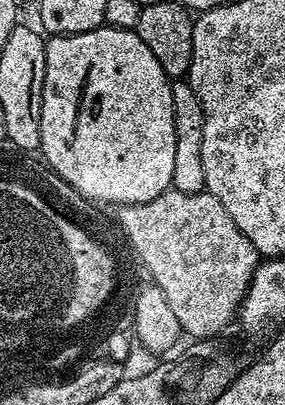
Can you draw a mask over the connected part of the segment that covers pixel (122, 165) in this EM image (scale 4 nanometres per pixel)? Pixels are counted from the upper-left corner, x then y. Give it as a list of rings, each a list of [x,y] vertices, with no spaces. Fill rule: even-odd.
[[[103,24],[94,31],[82,31],[82,35],[70,35],[69,37],[49,36],[44,42],[44,54],[46,55],[46,75],[42,87],[42,139],[39,152],[48,168],[52,169],[64,181],[68,181],[70,187],[74,187],[82,196],[93,203],[105,201],[108,205],[119,207],[122,205],[137,205],[146,203],[158,195],[168,192],[172,188],[172,176],[174,175],[174,99],[172,98],[172,81],[162,71],[162,63],[154,59],[150,47],[142,43],[135,29],[119,29],[113,25]]]

